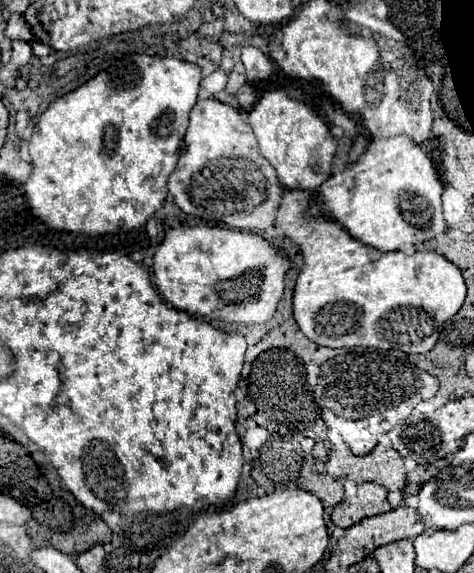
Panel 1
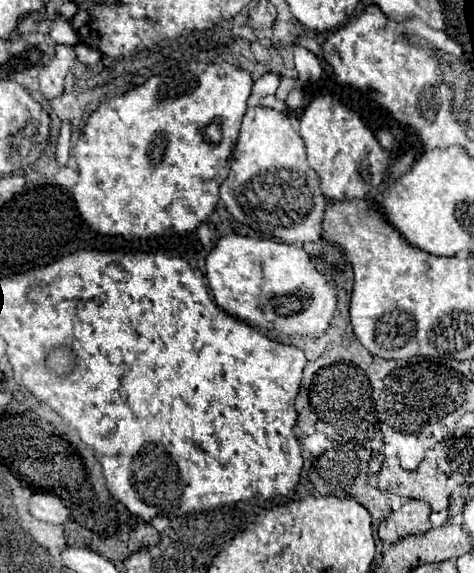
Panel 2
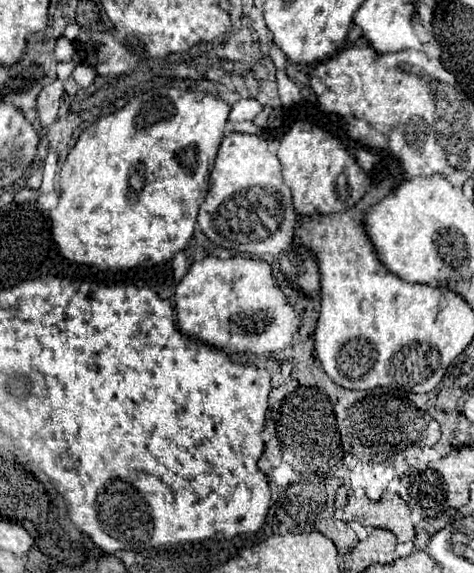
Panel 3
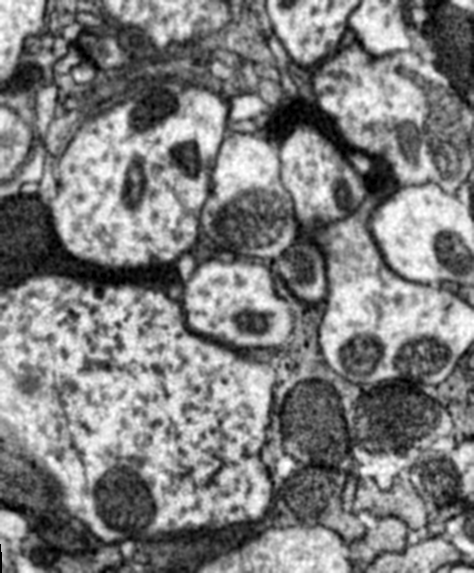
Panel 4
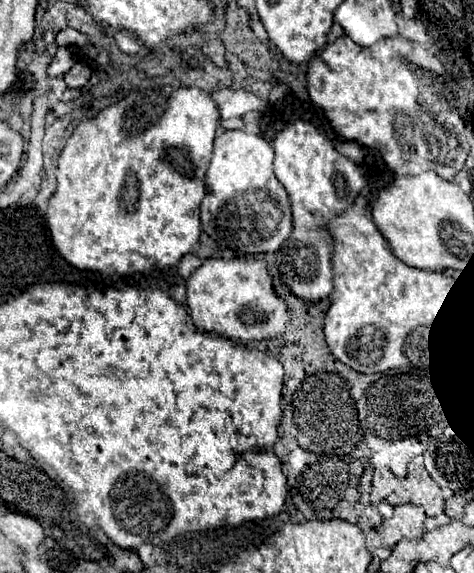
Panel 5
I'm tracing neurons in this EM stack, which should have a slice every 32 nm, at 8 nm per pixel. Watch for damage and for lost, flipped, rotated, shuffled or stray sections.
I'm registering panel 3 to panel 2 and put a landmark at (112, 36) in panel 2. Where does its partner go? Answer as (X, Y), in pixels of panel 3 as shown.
(103, 58)

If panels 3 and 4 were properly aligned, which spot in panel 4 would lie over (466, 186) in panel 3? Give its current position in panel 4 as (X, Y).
(459, 190)

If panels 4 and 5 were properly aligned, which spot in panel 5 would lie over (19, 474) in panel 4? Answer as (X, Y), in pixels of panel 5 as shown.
(33, 482)

